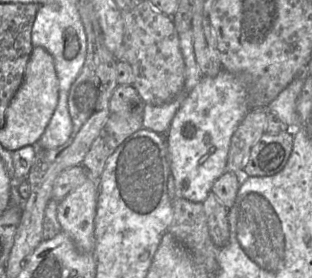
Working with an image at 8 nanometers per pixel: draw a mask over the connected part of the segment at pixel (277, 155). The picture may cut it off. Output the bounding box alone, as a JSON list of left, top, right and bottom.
[243,132,294,176]

